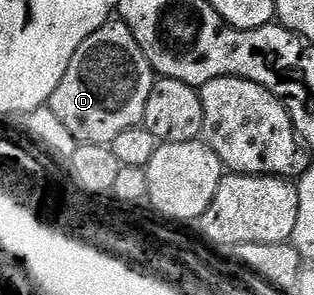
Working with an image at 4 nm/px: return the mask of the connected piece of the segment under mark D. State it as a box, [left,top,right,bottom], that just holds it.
[48,19,156,145]

